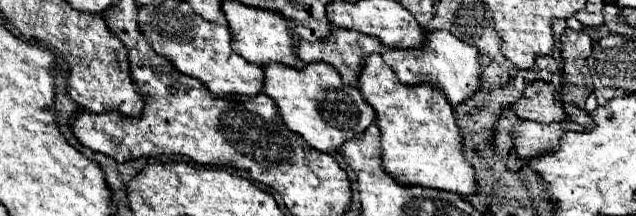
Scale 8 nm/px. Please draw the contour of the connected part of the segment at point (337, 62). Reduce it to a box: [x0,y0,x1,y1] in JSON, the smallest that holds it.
[296,27,380,85]

